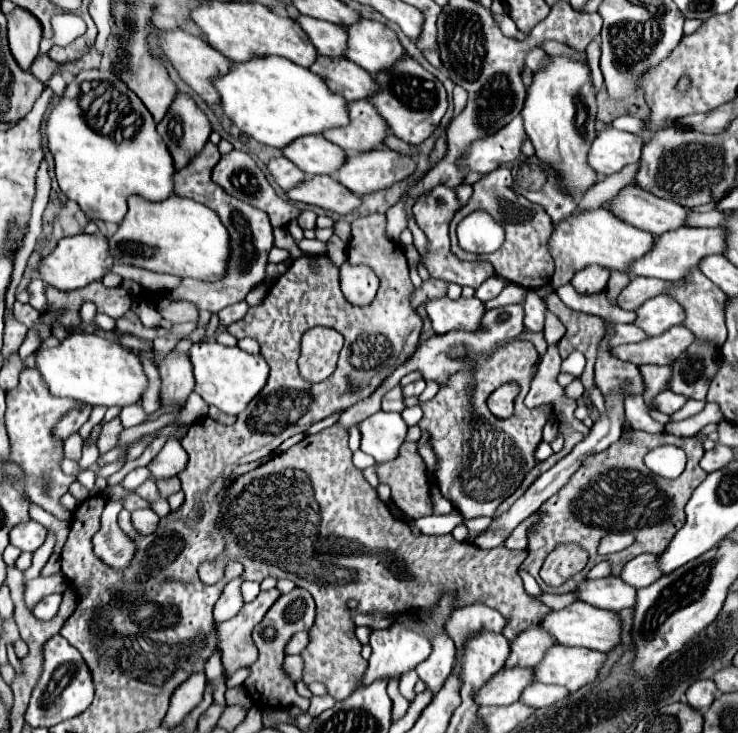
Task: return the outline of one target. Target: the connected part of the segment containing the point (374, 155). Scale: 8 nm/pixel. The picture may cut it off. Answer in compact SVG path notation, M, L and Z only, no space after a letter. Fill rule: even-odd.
M377 147L369 153L347 155L343 169L339 169L333 177L355 195L363 197L375 191L385 191L393 183L407 179L415 173L415 167L417 165L411 157L387 147Z

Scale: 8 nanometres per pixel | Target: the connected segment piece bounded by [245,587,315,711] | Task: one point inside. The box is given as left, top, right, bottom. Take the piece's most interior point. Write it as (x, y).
(270, 689)

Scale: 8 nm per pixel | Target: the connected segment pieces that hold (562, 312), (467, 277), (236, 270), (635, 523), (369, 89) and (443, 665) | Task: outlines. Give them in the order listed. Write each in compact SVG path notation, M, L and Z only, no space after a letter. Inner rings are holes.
M551 293L547 297L547 309L551 313L555 313L561 319L561 323L567 327L565 337L559 341L561 359L569 357L569 353L573 353L573 351L581 351L587 357L587 367L581 375L581 381L583 381L585 388L583 396L588 405L591 419L597 422L599 411L592 405L589 390L593 386L593 365L595 365L595 359L597 359L599 339L603 337L603 331L605 331L605 321L601 317L579 313L579 311L573 311L573 309L565 307L563 301L555 293Z
M435 187L433 191L429 191L425 197L419 197L413 213L417 219L417 225L423 229L423 233L427 235L427 257L421 259L423 267L429 271L429 277L433 279L443 279L443 281L451 281L457 285L469 285L473 289L477 289L485 279L489 279L493 275L493 265L489 261L461 261L451 253L451 245L449 245L449 223L453 219L453 215L461 209L463 205L457 199L455 189L449 187Z
M207 141L207 145L199 151L199 155L195 155L193 161L189 161L183 169L179 169L175 173L175 195L195 199L195 201L207 205L209 209L213 209L225 223L227 231L231 233L229 269L221 281L207 283L207 281L197 281L197 279L183 279L181 285L171 291L177 299L193 301L199 309L209 309L213 313L221 311L227 305L243 301L245 295L265 279L267 257L273 247L273 229L271 229L267 213L263 213L261 209L255 209L253 205L249 205L245 201L239 201L237 197L231 197L223 187L213 183L211 173L213 173L213 165L219 161L219 157L221 157L221 153L219 153L217 145Z
M633 431L631 443L617 441L609 449L589 457L581 469L569 479L569 483L551 499L543 503L539 509L541 519L533 529L537 533L529 533L529 551L520 569L533 573L539 573L545 561L545 557L559 545L559 543L579 543L589 553L589 565L579 575L571 577L561 587L547 587L539 575L533 575L541 587L543 593L567 593L573 591L579 581L583 581L589 573L589 569L607 557L597 555L599 539L607 533L631 533L635 537L635 543L627 547L623 553L617 553L611 557L611 573L621 573L623 565L631 561L633 557L641 553L663 553L663 549L669 545L671 537L683 527L685 517L685 505L691 499L691 493L701 485L701 481L707 477L707 473L699 467L699 461L705 453L701 439L697 437L675 437L667 433L651 435L645 431ZM657 445L677 445L687 453L687 467L685 473L677 479L661 479L657 475L649 475L643 457L647 451L655 449Z
M319 57L311 65L311 71L323 77L325 83L347 101L367 99L371 93L375 93L375 79L349 59Z
M437 633L435 637L431 637L431 645L433 645L433 651L431 651L429 659L425 659L415 671L417 671L419 679L433 693L437 693L443 687L445 679L453 671L453 665L455 665L455 645L453 645L451 637L447 637L445 633Z

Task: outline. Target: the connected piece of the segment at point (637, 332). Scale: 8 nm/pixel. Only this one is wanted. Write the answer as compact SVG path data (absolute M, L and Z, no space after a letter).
M615 325L615 335L611 337L611 347L621 345L621 343L639 343L645 341L647 333L643 333L637 325Z

